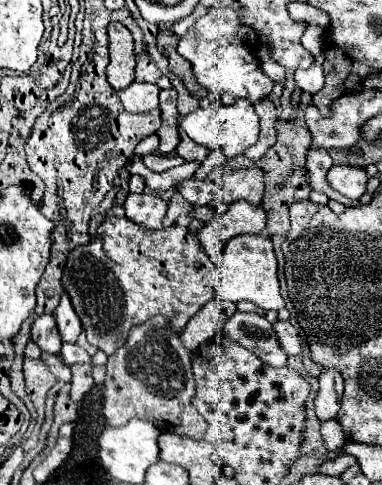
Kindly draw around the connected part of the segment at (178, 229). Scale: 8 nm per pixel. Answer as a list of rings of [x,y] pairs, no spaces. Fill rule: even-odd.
[[[106,214],[94,240],[90,240],[86,246],[74,248],[68,254],[62,272],[62,286],[70,296],[88,342],[108,356],[126,344],[128,332],[134,326],[144,324],[158,314],[168,320],[174,334],[182,334],[188,320],[200,310],[200,306],[214,298],[214,282],[219,281],[219,271],[208,254],[202,252],[194,232],[190,232],[188,226],[172,224],[160,230],[148,230],[146,226],[136,224],[126,216],[116,218],[114,214]]]

